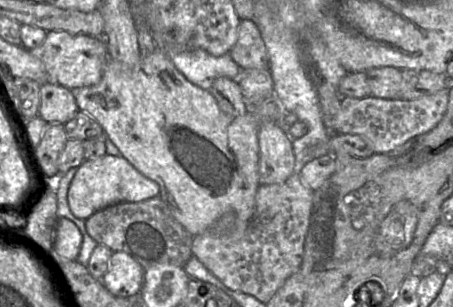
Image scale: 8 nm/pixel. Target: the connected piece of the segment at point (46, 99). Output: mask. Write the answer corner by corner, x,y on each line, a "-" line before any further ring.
52,82
41,84
38,116
48,124
65,124
78,111
79,108
71,89

